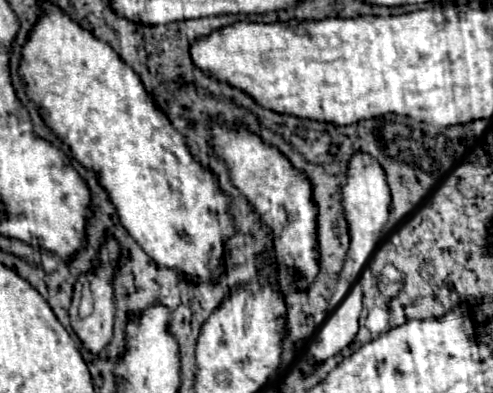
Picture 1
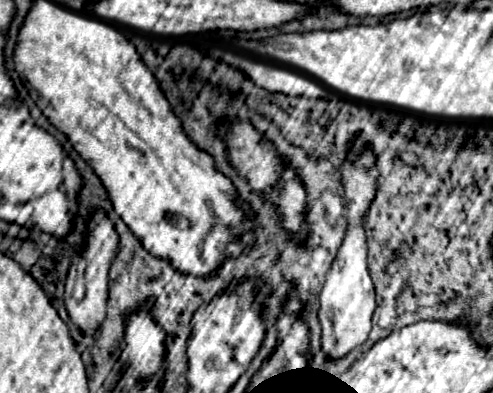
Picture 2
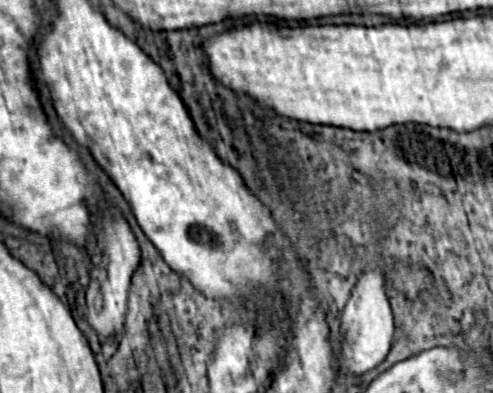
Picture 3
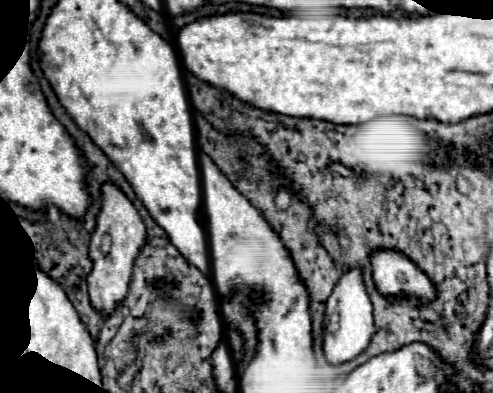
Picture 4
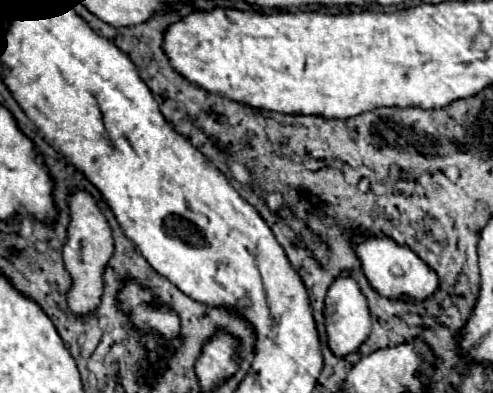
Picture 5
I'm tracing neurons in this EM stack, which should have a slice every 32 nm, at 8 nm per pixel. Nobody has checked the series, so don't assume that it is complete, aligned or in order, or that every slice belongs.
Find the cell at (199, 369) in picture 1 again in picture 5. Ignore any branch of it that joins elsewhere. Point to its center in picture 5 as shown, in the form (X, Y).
(219, 361)

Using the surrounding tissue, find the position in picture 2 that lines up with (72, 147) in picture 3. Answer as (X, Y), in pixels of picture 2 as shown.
(47, 134)

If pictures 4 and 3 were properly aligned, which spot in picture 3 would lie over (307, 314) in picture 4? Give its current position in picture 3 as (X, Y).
(327, 323)

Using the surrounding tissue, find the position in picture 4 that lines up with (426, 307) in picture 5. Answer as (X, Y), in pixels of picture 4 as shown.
(429, 317)

